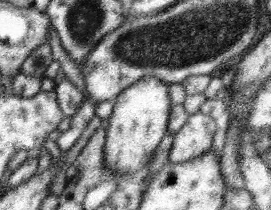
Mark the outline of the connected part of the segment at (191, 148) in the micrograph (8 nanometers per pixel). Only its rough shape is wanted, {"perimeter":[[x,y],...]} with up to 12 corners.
{"perimeter":[[196,112],[174,134],[171,164],[211,150],[216,122]]}

